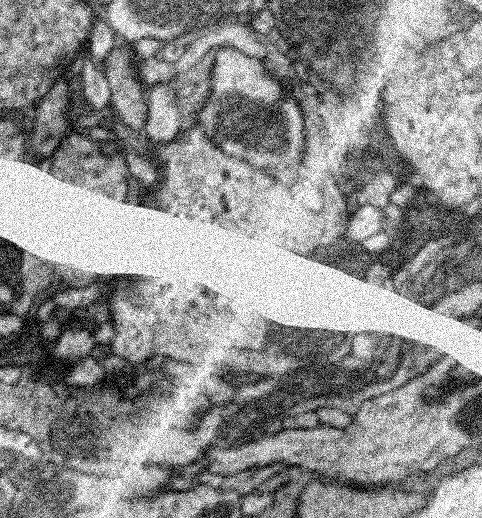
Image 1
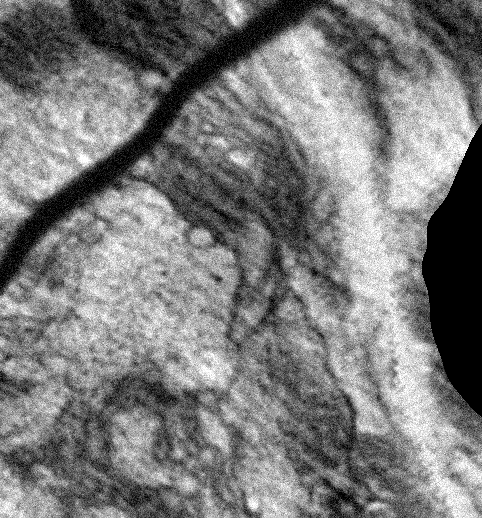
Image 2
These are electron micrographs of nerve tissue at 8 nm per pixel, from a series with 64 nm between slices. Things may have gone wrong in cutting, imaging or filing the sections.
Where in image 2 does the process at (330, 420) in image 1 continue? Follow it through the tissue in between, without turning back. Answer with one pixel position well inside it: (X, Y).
(322, 203)

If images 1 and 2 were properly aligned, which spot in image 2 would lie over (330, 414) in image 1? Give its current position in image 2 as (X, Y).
(325, 201)

